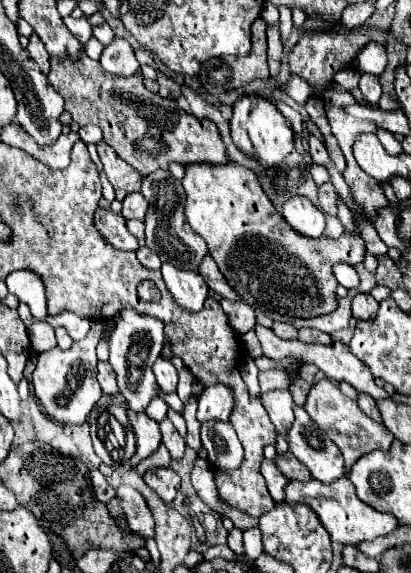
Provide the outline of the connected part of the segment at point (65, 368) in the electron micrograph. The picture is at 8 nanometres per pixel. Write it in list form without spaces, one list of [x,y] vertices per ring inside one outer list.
[[[93,319],[91,321],[91,331],[85,339],[75,341],[69,351],[61,351],[59,347],[39,353],[37,357],[37,367],[33,371],[33,389],[35,397],[43,405],[45,413],[57,421],[57,423],[71,423],[71,425],[81,425],[87,421],[91,409],[99,401],[101,387],[97,383],[97,355],[95,347],[101,339],[103,331],[103,319]]]

